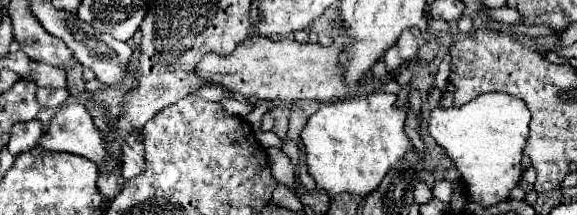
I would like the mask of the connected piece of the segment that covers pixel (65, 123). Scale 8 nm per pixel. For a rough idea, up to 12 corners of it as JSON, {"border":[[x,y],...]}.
{"border":[[80,103],[60,107],[38,145],[114,171],[100,131]]}

